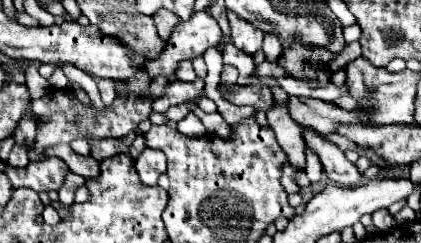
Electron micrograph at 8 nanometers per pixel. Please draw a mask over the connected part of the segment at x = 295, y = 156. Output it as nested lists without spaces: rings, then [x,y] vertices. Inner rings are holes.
[[[265,78],[265,86],[271,88],[272,95],[275,96],[275,106],[267,110],[267,120],[269,128],[275,132],[277,142],[281,144],[283,152],[287,154],[287,160],[293,168],[303,170],[305,168],[305,144],[301,136],[301,126],[289,116],[289,95],[279,88],[275,78]]]

